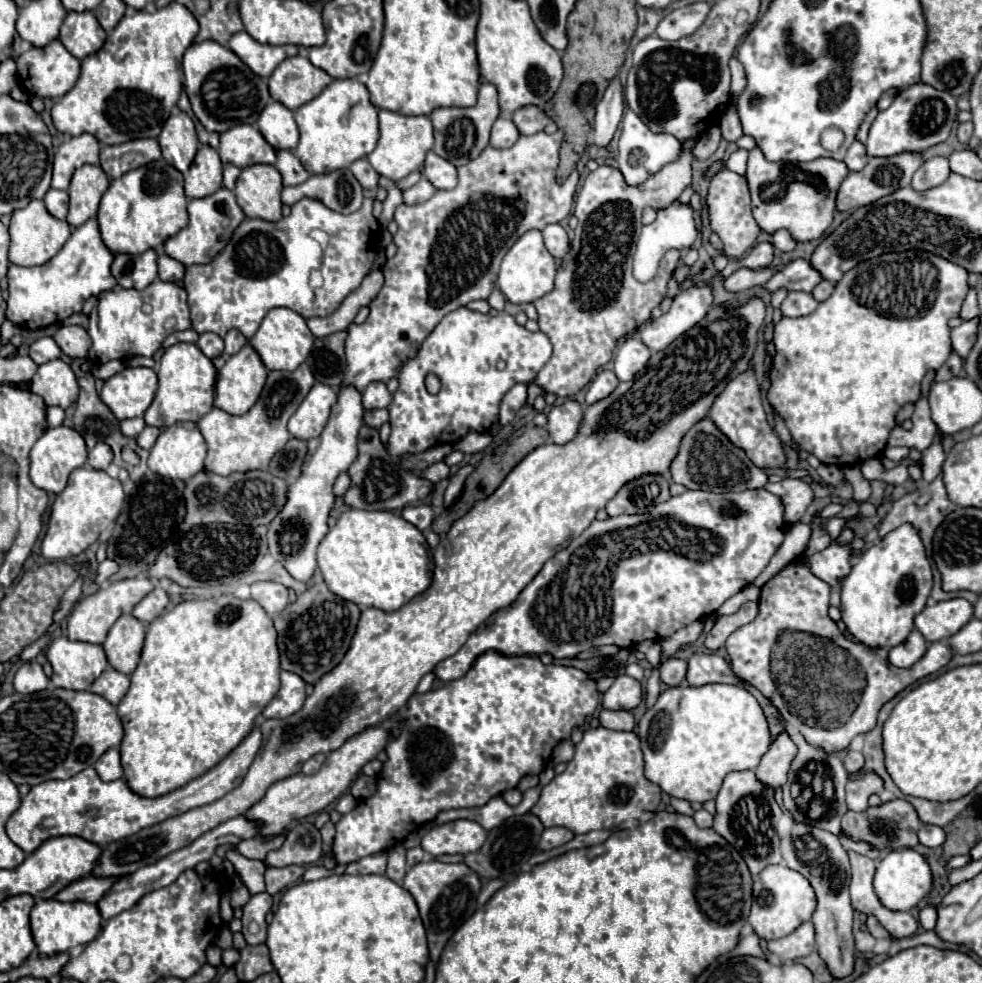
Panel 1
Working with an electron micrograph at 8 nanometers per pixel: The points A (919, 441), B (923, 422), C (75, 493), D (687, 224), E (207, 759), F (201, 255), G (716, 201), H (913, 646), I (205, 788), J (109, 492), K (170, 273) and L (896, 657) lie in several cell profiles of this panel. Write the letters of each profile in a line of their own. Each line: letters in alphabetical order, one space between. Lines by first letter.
A B
C J
D
E
F
G
H L
I
K

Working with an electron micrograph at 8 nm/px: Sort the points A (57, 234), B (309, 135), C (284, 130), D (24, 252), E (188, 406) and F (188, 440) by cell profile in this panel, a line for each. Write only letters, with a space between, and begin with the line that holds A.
A D
B
C
E
F

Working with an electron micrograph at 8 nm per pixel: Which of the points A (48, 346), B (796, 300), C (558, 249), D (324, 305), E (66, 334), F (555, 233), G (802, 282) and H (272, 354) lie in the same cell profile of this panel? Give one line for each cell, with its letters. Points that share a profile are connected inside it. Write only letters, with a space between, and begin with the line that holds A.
A
B
C F
D
E
G
H

